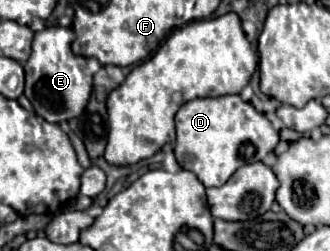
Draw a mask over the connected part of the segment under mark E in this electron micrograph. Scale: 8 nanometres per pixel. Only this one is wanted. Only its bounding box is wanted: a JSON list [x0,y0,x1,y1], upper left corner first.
[25,26,91,122]

